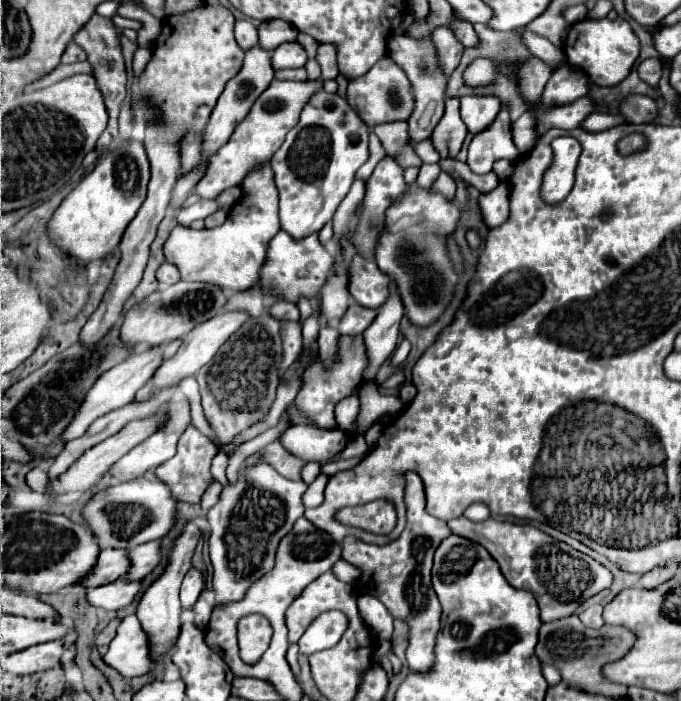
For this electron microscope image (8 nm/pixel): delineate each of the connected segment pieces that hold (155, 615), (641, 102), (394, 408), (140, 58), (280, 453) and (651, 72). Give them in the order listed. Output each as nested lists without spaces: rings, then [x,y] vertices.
[[[187,523],[185,525],[185,531],[183,535],[175,541],[175,547],[173,547],[173,553],[171,553],[171,563],[169,567],[165,569],[165,573],[145,591],[145,595],[141,597],[139,601],[139,607],[137,607],[137,619],[141,621],[141,627],[149,639],[149,653],[151,657],[155,659],[157,655],[165,655],[171,651],[173,643],[175,643],[175,637],[179,635],[181,631],[181,603],[179,603],[179,587],[181,587],[181,581],[185,577],[185,573],[191,569],[191,555],[195,551],[195,545],[199,541],[199,529],[193,525],[193,523]]]
[[[631,95],[621,103],[621,113],[627,117],[627,121],[635,123],[651,123],[657,119],[657,103],[651,97],[643,95]]]
[[[376,381],[363,383],[359,387],[359,399],[361,399],[361,417],[359,417],[359,433],[365,433],[367,427],[381,415],[397,415],[403,411],[405,403],[397,395],[379,395]]]
[[[137,50],[133,56],[133,71],[139,77],[145,71],[145,65],[151,61],[151,55],[143,55],[140,50]]]
[[[275,439],[271,445],[263,447],[261,451],[245,457],[245,463],[247,465],[257,465],[257,461],[265,461],[269,463],[277,473],[281,473],[283,477],[287,479],[293,479],[293,481],[299,481],[301,479],[301,469],[307,465],[305,459],[289,453],[279,439]]]
[[[656,58],[646,59],[637,66],[637,72],[642,80],[657,88],[662,76],[662,63]]]

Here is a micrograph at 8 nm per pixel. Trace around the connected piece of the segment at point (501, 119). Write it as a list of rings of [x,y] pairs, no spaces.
[[[502,106],[501,113],[493,121],[493,125],[473,137],[469,145],[467,165],[473,173],[483,175],[491,171],[497,159],[515,159],[517,155],[519,151],[511,137],[509,108]]]

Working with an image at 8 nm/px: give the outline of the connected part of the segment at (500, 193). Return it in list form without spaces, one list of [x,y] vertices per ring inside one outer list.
[[[503,181],[491,193],[479,197],[483,219],[489,227],[501,225],[509,217],[509,185]]]

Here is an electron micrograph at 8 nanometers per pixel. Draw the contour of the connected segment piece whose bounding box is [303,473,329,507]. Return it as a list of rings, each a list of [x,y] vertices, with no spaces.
[[[321,473],[307,489],[307,493],[303,495],[303,503],[305,507],[317,507],[323,503],[323,491],[325,491],[325,485],[329,481],[329,475],[327,473]]]

